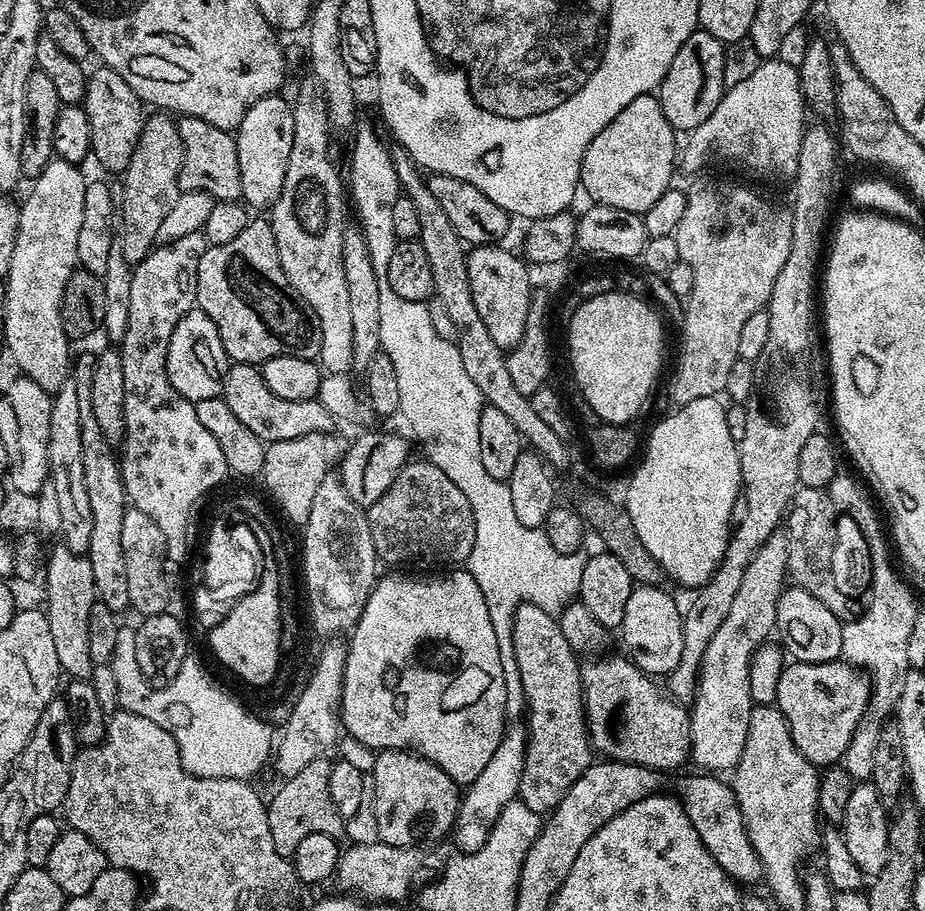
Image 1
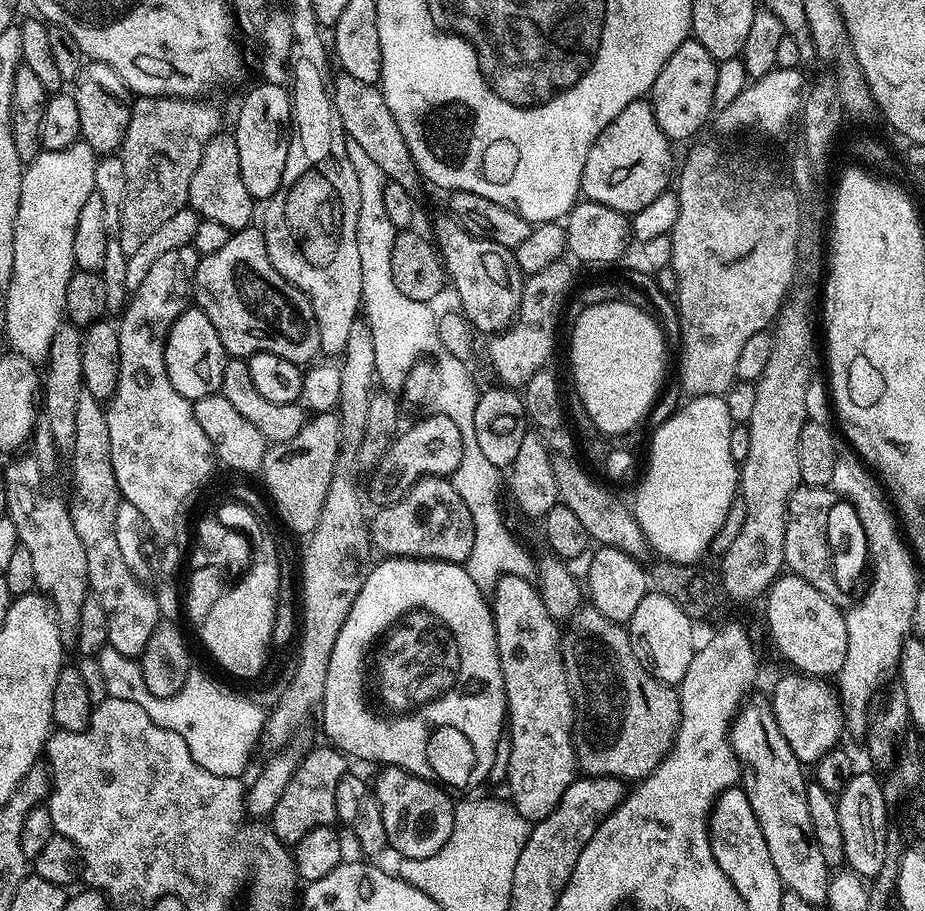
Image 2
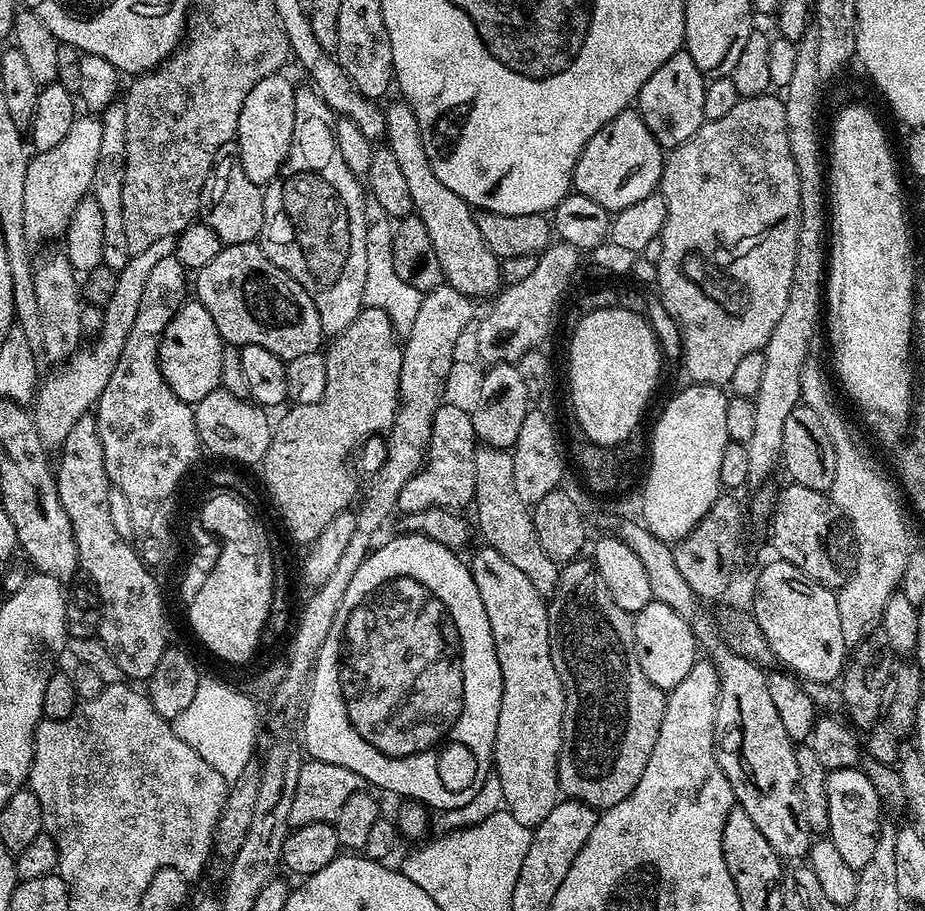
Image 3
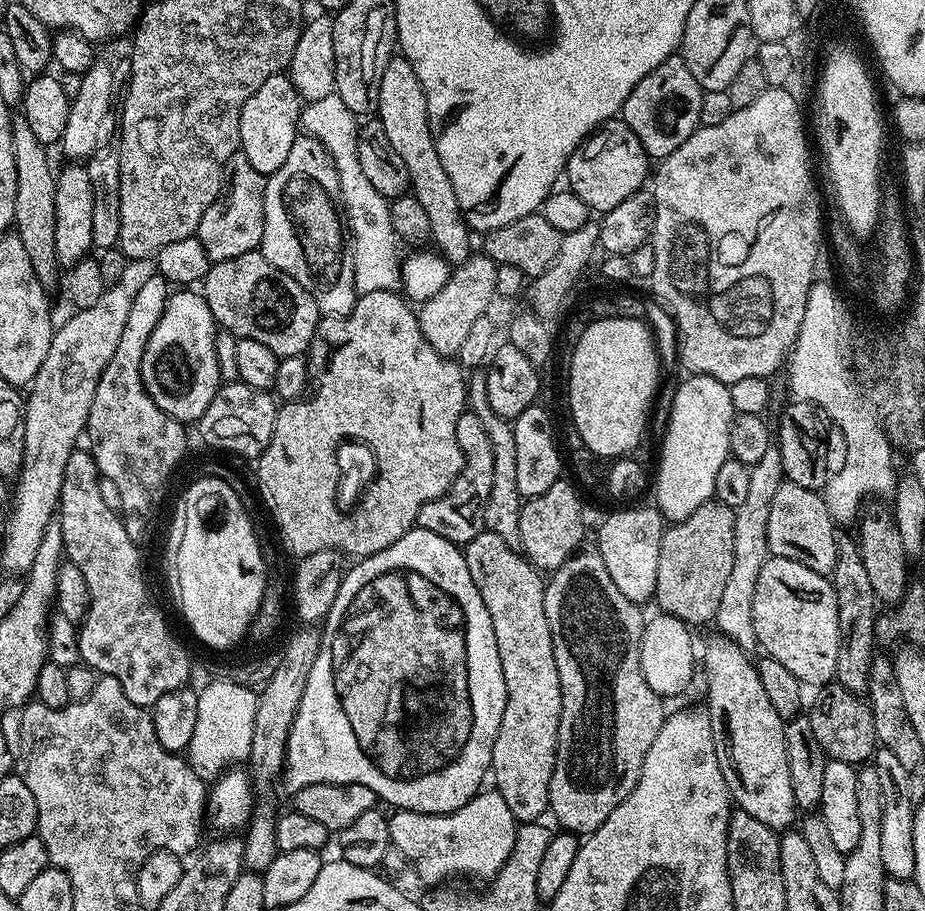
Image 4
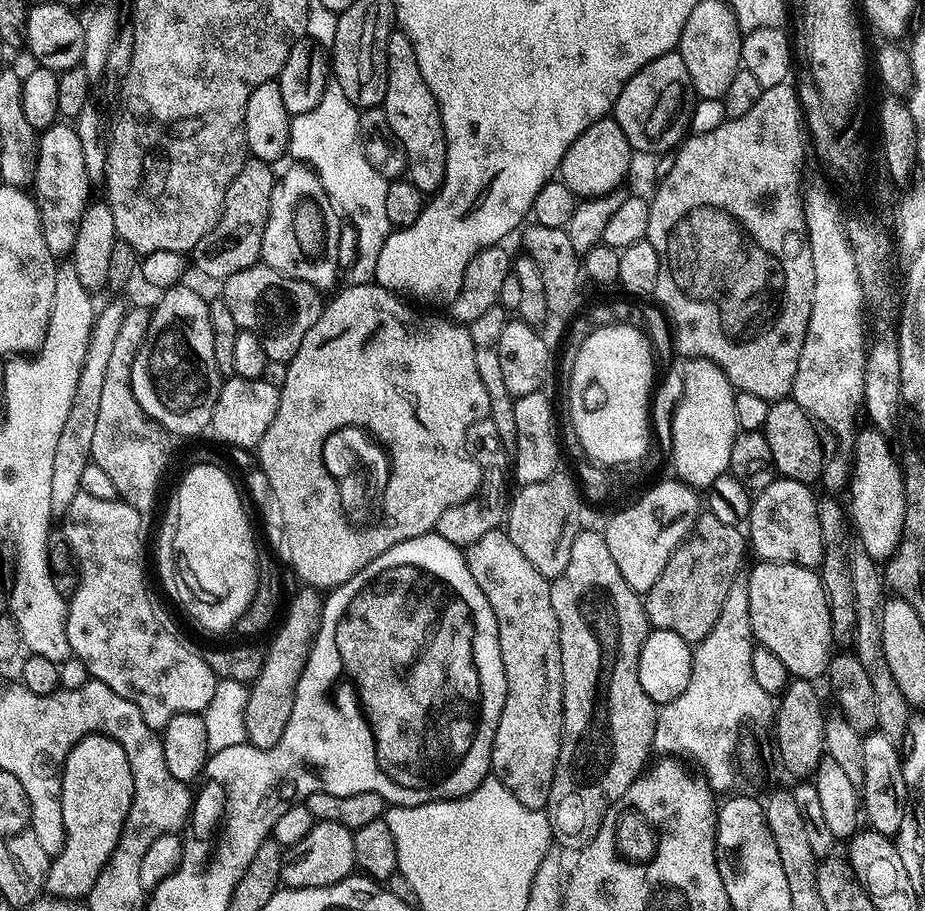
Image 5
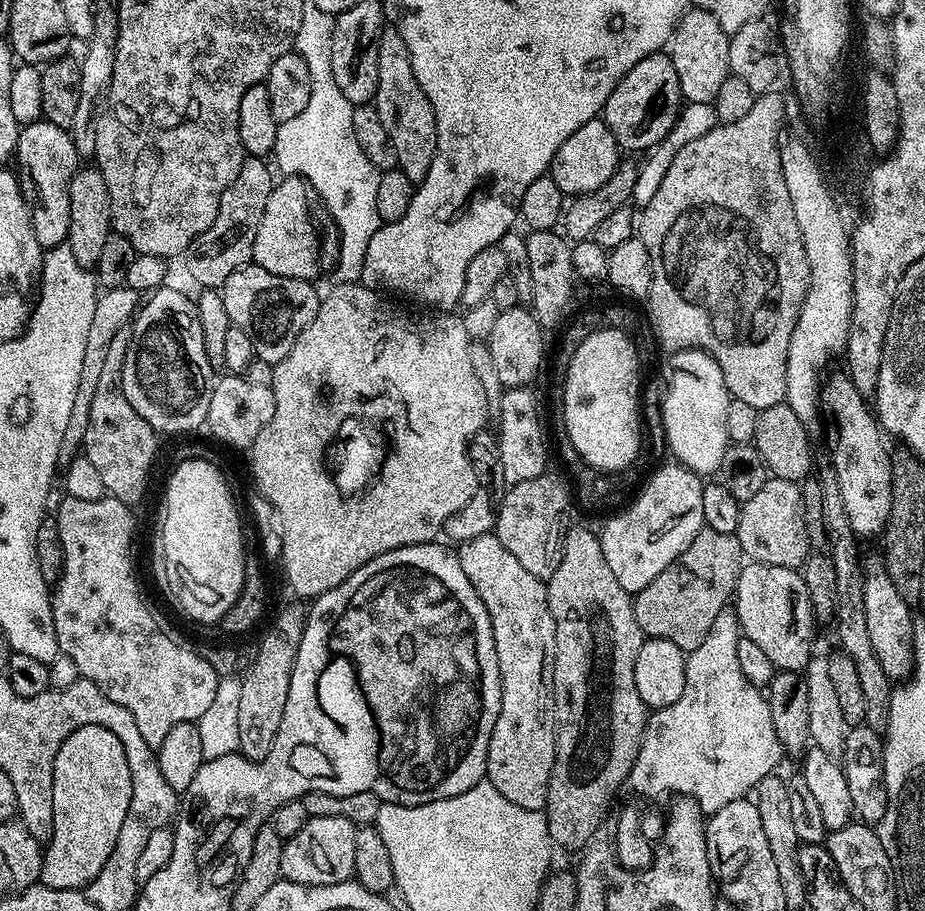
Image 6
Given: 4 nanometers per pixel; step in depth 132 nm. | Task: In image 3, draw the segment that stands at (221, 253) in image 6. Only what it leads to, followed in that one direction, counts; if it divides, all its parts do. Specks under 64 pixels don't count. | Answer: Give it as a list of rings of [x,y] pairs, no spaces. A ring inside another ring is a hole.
[[[221,154],[212,165],[212,173],[200,191],[199,219],[214,234],[218,234],[221,245],[251,244],[257,239],[264,225],[264,194],[261,185],[246,178],[239,155]]]

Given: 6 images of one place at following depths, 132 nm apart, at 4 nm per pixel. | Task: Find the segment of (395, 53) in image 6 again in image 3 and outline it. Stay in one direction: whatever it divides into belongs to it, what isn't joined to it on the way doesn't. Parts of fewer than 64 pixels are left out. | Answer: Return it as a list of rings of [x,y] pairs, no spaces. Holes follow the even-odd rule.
[[[397,102],[387,105],[384,117],[387,151],[394,154],[394,159],[402,169],[406,186],[410,190],[410,198],[414,201],[413,213],[426,225],[446,283],[454,290],[473,298],[495,297],[502,288],[502,261],[492,253],[490,246],[486,246],[476,225],[472,205],[454,194],[454,190],[450,190],[450,186],[446,186],[438,179],[438,174],[434,174],[430,158],[426,158],[426,146],[422,146],[420,127],[418,118],[414,118],[414,110],[409,104]]]

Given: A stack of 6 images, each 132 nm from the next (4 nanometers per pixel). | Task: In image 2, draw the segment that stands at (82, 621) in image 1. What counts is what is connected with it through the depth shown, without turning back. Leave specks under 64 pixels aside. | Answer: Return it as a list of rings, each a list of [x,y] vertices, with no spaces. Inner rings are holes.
[[[27,454],[27,456],[20,456],[17,460],[10,461],[4,468],[4,480],[2,480],[2,486],[6,490],[6,515],[14,522],[14,526],[18,526],[20,546],[30,550],[34,560],[35,587],[51,600],[52,607],[56,609],[56,619],[60,621],[63,635],[72,638],[76,635],[78,614],[82,614],[82,602],[90,594],[86,574],[86,550],[82,550],[82,541],[78,538],[78,533],[74,531],[74,522],[70,522],[65,497],[63,495],[55,496],[44,485],[44,481],[46,481],[46,475],[34,455]]]

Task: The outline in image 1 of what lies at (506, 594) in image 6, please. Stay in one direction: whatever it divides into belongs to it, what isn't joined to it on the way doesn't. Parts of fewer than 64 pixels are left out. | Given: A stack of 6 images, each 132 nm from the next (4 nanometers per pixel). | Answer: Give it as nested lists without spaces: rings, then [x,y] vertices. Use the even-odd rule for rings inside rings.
[[[519,604],[519,606],[516,607],[512,637],[514,638],[514,659],[518,661],[518,674],[522,678],[526,717],[528,716],[528,720],[526,719],[528,745],[526,746],[526,758],[524,759],[522,774],[520,775],[520,790],[518,798],[522,802],[526,802],[526,806],[530,806],[530,810],[534,810],[541,814],[548,814],[551,813],[552,809],[558,806],[558,802],[562,802],[562,798],[566,798],[570,786],[574,786],[574,782],[578,782],[578,778],[594,760],[594,749],[588,739],[588,724],[584,720],[584,691],[582,690],[582,682],[580,681],[581,661],[578,659],[577,653],[572,651],[570,642],[566,642],[566,634],[562,634],[559,619],[557,619],[553,613],[542,610],[533,604]]]

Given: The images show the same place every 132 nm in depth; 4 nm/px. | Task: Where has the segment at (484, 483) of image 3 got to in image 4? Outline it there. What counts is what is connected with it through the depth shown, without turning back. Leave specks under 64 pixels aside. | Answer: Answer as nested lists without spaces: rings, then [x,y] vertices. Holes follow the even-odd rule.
[[[473,371],[466,380],[468,386],[467,411],[478,414],[482,418],[482,427],[486,430],[486,438],[490,438],[490,446],[494,450],[494,482],[490,485],[490,496],[486,498],[484,507],[484,527],[489,532],[498,534],[507,544],[519,545],[518,518],[522,497],[518,490],[518,457],[514,446],[514,430],[509,421],[504,420],[490,406],[490,398],[486,398],[486,378],[484,372]]]

